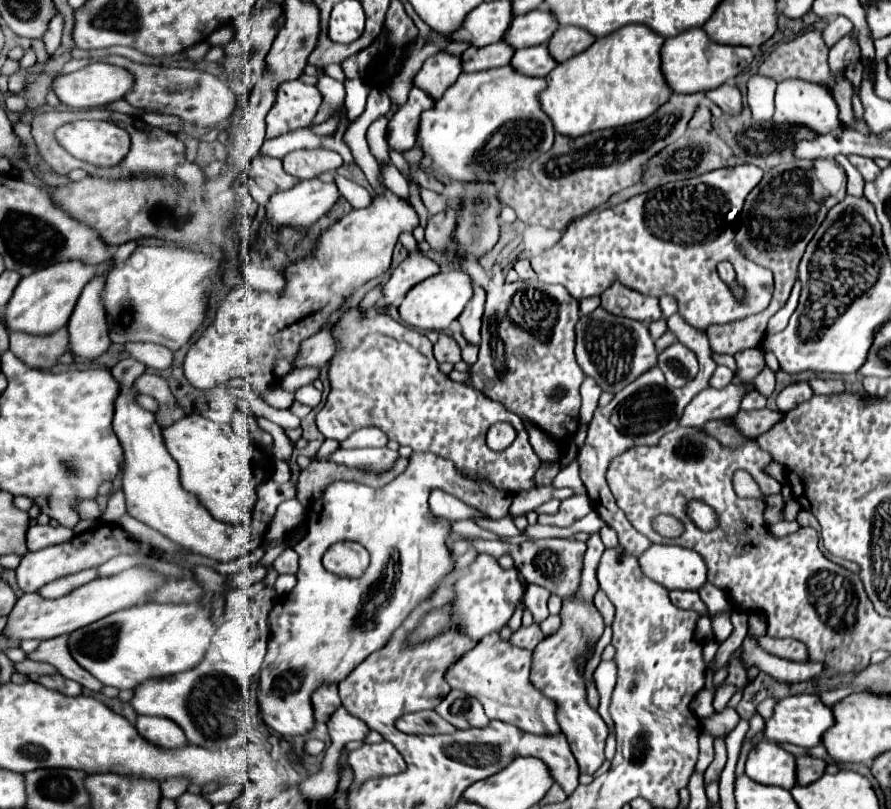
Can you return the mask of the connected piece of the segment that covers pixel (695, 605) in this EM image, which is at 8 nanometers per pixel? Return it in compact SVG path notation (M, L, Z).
M670 591L670 599L680 609L696 609L700 615L706 615L706 607L698 593L684 593L684 591Z

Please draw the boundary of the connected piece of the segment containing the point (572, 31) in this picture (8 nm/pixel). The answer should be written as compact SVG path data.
M562 25L548 41L548 47L550 47L550 53L556 57L556 61L562 63L562 61L568 61L570 57L582 53L584 49L588 49L594 41L596 41L596 37L592 33L588 33L586 29Z

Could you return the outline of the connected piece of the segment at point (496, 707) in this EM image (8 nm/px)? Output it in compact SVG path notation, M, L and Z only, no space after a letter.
M490 633L448 667L446 681L452 689L460 689L482 701L490 719L518 725L528 733L560 733L560 725L556 721L556 703L532 685L530 669L532 651L520 649L510 641L500 639L500 633Z

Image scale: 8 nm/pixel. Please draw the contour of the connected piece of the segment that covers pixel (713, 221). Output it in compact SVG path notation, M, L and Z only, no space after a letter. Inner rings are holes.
M736 165L730 169L724 167L694 179L684 179L684 181L662 185L658 189L650 189L616 207L594 211L590 215L572 221L566 227L562 239L554 247L532 257L530 259L532 269L540 281L564 285L574 299L600 295L614 281L620 281L622 285L652 297L672 295L678 299L680 315L698 329L708 329L710 325L726 325L732 321L746 319L750 315L764 311L774 291L772 271L748 261L742 253L736 251L736 243L734 243L732 223L740 213L746 195L756 187L760 179L762 179L762 169L756 165ZM720 261L730 261L734 265L740 285L744 285L748 291L746 303L738 303L732 291L728 289L728 285L718 277L716 265Z

